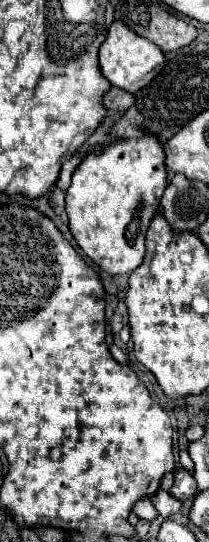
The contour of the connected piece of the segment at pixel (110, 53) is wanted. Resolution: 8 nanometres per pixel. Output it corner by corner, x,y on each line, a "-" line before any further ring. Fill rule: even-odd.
115,20
109,28
107,40
101,44
99,50
99,62
101,62
101,72
103,76
113,84
119,86
131,94
135,94
137,90
141,90
143,86
147,86
147,82
151,82
165,66
165,58
163,52
147,38
135,34
133,30
129,30
123,22

